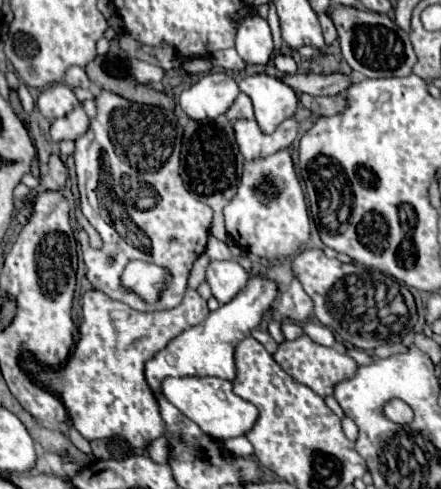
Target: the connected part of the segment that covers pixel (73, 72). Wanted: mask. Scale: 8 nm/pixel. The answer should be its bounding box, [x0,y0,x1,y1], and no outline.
[65,66,91,88]

